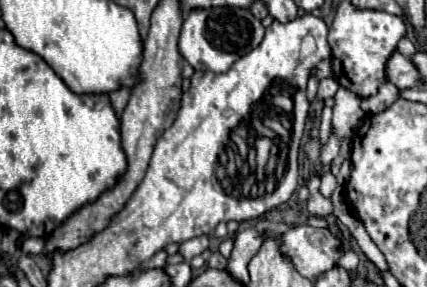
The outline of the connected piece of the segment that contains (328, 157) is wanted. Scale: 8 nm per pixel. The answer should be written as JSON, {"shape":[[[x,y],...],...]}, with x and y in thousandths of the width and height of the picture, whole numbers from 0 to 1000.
{"shape":[[[773,463],[768,491],[749,505],[749,561],[754,561],[754,575],[778,568],[778,554],[792,540],[792,512],[796,512],[796,484],[782,477],[782,463]]]}

